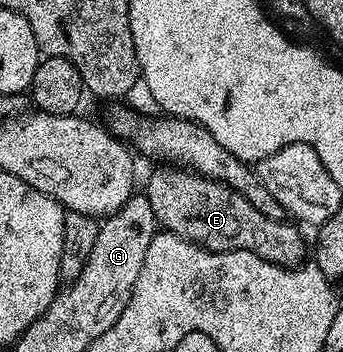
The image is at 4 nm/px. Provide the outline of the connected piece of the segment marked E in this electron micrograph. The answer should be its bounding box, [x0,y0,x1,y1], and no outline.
[143,163,306,267]

